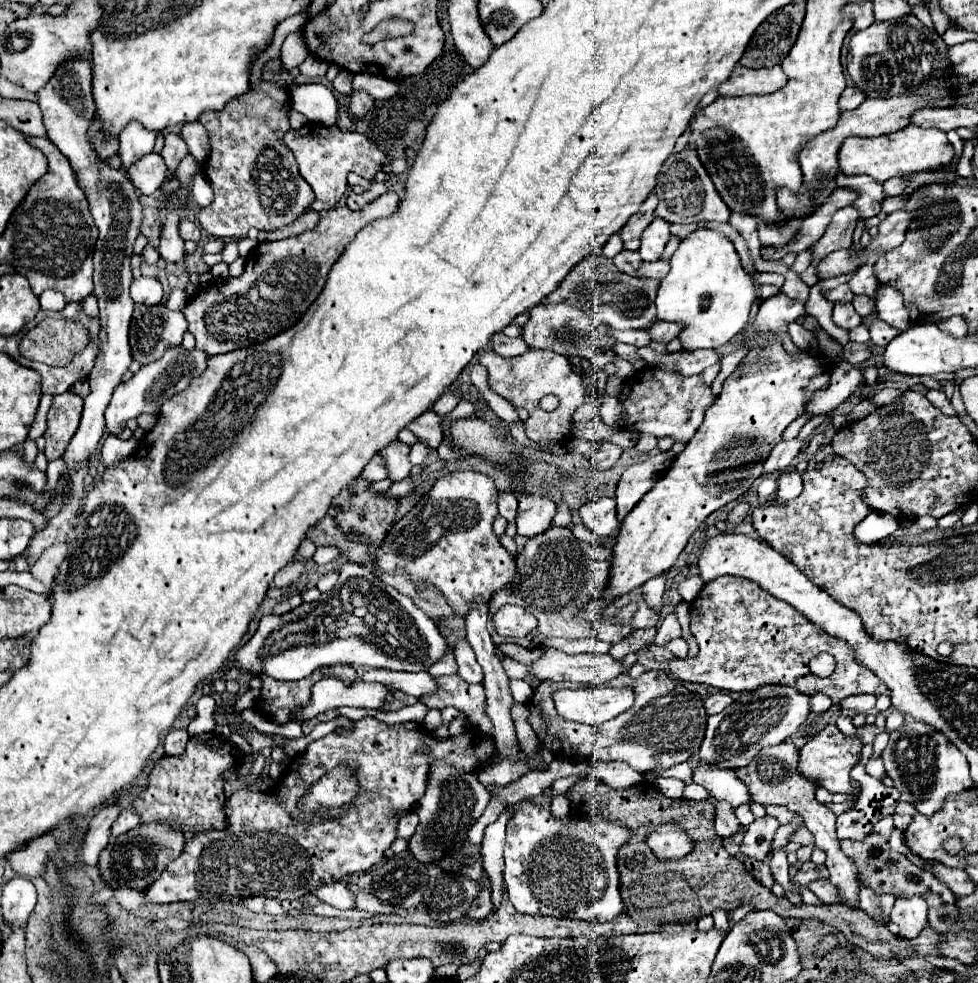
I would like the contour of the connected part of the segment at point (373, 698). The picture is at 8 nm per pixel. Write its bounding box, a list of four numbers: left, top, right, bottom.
[293,678,391,722]

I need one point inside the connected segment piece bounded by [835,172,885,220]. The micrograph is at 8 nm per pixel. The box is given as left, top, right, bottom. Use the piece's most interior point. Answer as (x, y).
(870, 194)

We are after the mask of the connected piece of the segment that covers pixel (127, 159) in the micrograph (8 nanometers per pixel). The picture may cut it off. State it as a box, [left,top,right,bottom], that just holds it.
[119,122,155,170]

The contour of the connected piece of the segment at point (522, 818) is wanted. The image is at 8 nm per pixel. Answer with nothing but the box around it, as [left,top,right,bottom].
[505,802,629,922]

